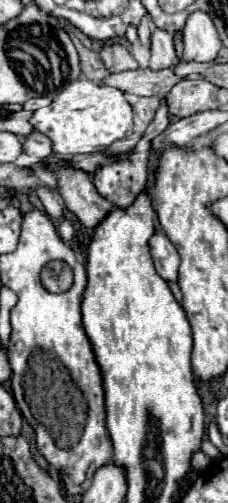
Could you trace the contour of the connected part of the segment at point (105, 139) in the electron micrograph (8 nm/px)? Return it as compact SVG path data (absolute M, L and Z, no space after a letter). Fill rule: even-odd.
M84 79L74 81L64 93L60 93L52 101L52 105L34 111L30 123L36 131L52 139L54 151L58 155L70 157L76 153L104 151L114 141L132 135L132 107L122 91Z

